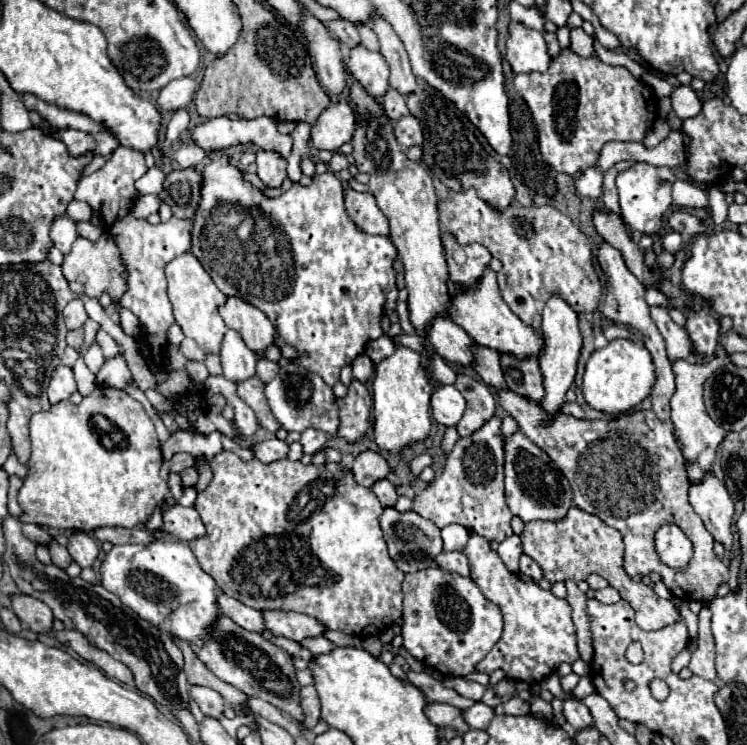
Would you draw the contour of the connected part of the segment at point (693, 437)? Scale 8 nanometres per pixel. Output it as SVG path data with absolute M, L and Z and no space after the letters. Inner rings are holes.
M727 355L725 357L715 357L709 363L692 363L692 361L674 361L672 363L672 371L674 371L674 377L676 377L676 391L670 399L674 435L676 435L676 441L682 449L682 453L684 453L686 471L688 471L688 477L692 481L700 481L712 469L716 449L726 437L726 429L716 425L706 413L704 399L702 399L702 391L704 391L702 385L712 373L716 373L720 367L730 362L731 358Z

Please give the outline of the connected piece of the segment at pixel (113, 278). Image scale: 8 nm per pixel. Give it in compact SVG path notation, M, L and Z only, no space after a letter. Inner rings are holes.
M102 233L102 237L96 241L78 237L72 245L72 251L64 257L62 271L66 281L82 283L84 295L92 299L100 299L102 293L108 293L112 303L116 305L116 301L120 301L120 297L128 289L128 269L124 269L124 261L120 261L120 249L116 249L116 241L112 241L108 233Z

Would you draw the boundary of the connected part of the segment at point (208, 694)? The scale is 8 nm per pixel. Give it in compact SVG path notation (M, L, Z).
M194 685L194 687L190 687L190 695L198 703L202 713L206 713L208 717L214 717L214 719L222 717L222 713L224 713L224 699L216 691L212 691L208 687Z

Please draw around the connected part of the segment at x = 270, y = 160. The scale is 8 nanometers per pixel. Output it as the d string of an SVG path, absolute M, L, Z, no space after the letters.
M260 149L256 153L256 165L258 165L258 177L262 183L270 189L278 189L286 179L286 159L282 159L278 153L268 153Z

